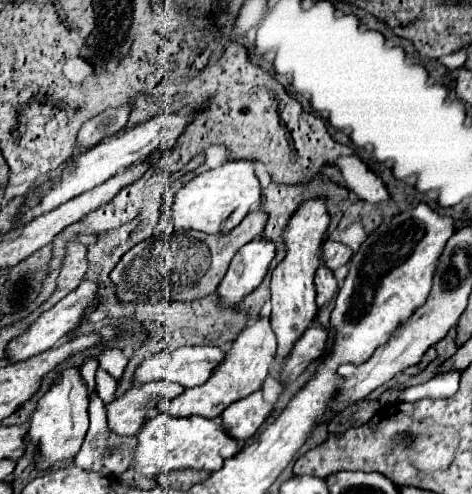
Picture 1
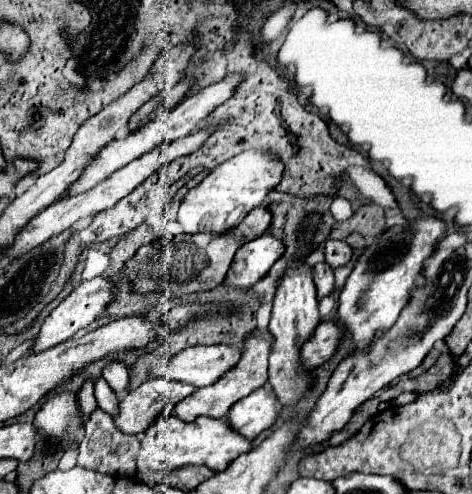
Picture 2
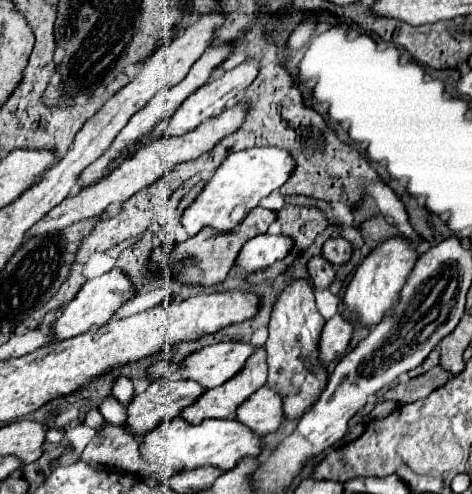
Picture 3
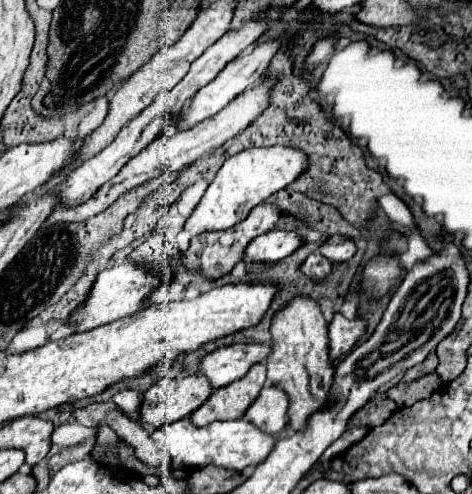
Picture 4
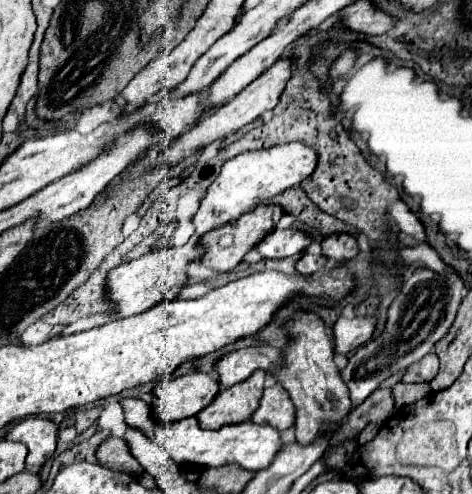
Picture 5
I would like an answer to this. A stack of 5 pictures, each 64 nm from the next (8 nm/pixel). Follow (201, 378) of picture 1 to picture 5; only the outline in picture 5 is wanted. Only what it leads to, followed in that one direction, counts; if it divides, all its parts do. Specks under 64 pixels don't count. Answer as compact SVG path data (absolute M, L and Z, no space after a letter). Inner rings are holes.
M260 346L226 354L216 364L216 372L222 386L234 386L252 376L252 372L256 370L272 374L280 366L282 366L282 352L272 346Z

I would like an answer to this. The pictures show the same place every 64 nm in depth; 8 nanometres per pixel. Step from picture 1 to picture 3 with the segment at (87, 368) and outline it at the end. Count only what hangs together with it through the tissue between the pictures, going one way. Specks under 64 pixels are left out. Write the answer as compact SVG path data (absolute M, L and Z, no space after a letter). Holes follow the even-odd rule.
M93 408L87 412L84 424L91 426L95 430L99 430L103 427L104 423L105 420L98 409Z

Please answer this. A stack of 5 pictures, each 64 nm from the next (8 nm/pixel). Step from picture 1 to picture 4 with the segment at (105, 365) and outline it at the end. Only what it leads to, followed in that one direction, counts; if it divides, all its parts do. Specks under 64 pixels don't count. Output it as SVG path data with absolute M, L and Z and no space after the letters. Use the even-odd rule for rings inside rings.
M120 390L116 396L114 396L114 402L116 406L132 420L138 420L138 412L140 412L140 404L142 404L142 398L140 394L136 394L134 390Z

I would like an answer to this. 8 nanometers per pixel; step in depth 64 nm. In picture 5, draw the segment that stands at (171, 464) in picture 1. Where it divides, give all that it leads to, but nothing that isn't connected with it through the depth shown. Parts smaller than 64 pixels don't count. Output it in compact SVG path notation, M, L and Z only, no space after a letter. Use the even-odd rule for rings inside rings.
M196 416L186 420L176 420L170 424L160 424L156 438L158 446L164 448L178 464L200 464L200 466L226 466L226 464L240 464L250 472L258 472L272 464L280 446L284 446L280 432L272 426L260 426L254 422L242 422L220 430L202 430Z

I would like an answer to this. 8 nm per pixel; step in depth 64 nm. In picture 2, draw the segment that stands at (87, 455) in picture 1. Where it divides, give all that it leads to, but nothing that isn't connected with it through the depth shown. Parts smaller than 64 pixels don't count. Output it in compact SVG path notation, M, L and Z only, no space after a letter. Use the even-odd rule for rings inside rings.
M98 408L96 412L92 412L92 418L86 424L86 440L80 444L78 466L96 472L106 472L111 476L134 476L138 450L140 450L140 440L136 436L120 432L116 424L112 424L112 418Z

